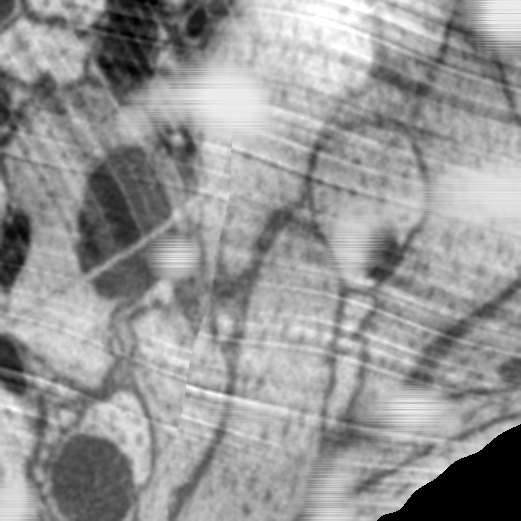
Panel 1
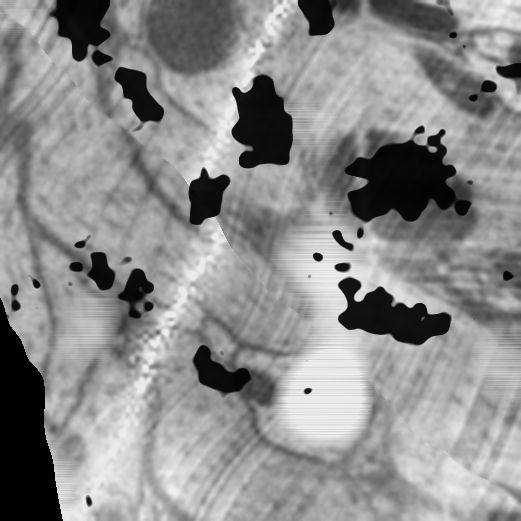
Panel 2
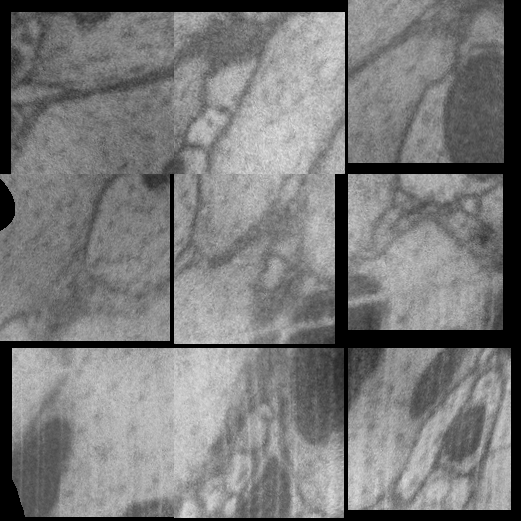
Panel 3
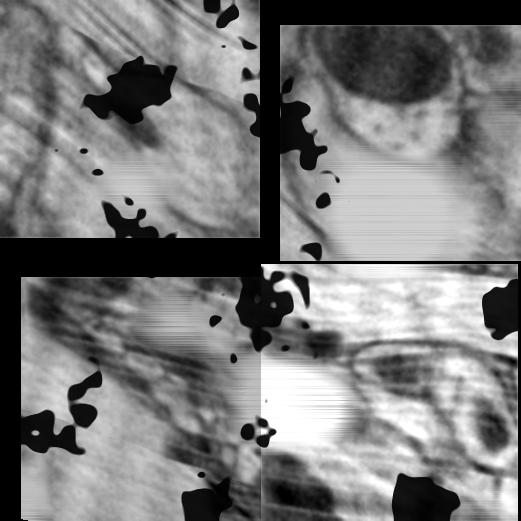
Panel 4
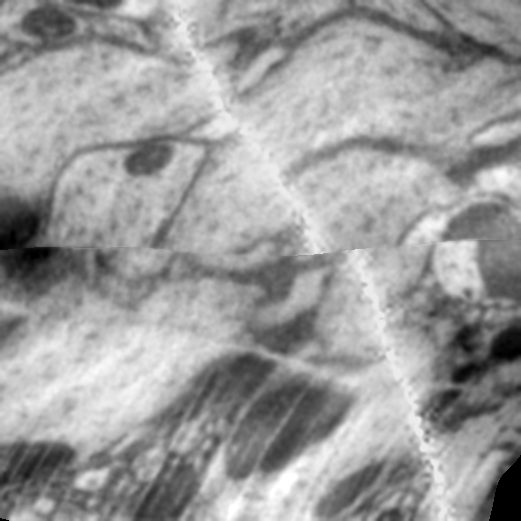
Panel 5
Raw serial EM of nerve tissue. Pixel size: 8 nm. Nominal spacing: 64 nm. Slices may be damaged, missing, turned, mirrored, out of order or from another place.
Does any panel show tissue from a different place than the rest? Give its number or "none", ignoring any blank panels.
none

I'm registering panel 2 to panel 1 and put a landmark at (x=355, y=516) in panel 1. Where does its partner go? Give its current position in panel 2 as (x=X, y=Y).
(x=12, y=261)

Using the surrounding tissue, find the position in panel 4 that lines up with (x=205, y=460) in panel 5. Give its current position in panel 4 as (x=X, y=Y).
(x=122, y=316)

